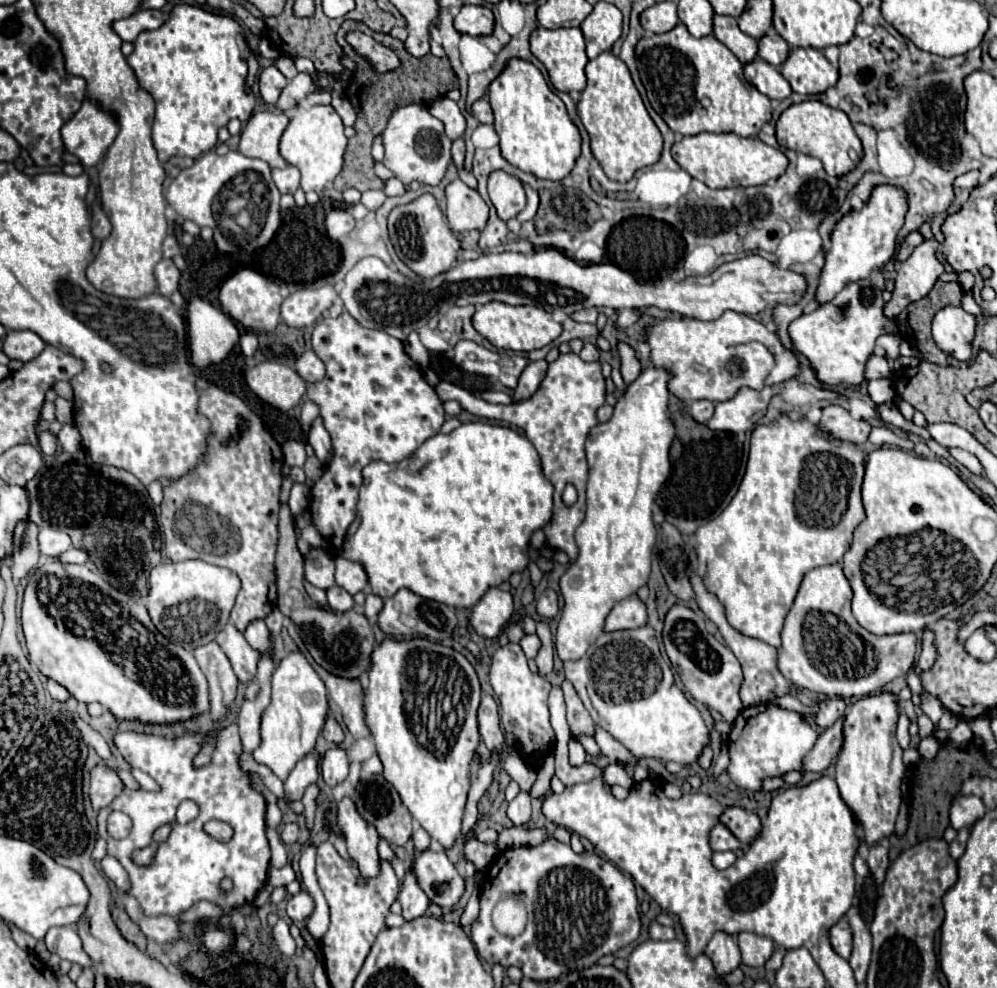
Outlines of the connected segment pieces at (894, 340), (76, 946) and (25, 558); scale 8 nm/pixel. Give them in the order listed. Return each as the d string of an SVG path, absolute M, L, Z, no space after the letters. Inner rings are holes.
M881 335L877 339L877 345L883 349L887 359L897 359L899 357L899 345L901 345L901 335Z
M53 927L45 937L45 945L49 953L57 953L61 959L69 959L71 963L79 963L83 967L93 967L93 959L85 955L81 939L73 927Z
M29 523L27 531L21 541L21 549L15 553L15 565L13 565L13 577L23 579L29 575L29 571L35 567L39 561L39 549L37 549L37 525Z

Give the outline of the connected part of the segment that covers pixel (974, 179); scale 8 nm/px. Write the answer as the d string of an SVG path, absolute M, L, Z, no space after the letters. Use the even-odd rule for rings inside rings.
M971 170L959 177L957 177L953 183L954 187L966 187L974 188L980 184L980 172L979 170Z

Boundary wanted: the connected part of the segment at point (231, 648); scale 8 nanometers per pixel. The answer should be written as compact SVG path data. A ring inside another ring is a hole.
M231 623L225 625L223 631L219 631L217 643L229 657L237 679L241 683L253 681L257 673L257 661L261 659L261 655L243 639L243 635Z

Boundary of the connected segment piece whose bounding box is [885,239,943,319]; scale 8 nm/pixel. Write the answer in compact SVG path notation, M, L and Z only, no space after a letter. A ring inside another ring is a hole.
M935 239L923 241L905 263L899 265L893 297L885 303L885 315L895 319L909 303L925 297L939 275L943 273L943 263L937 259L939 243Z

